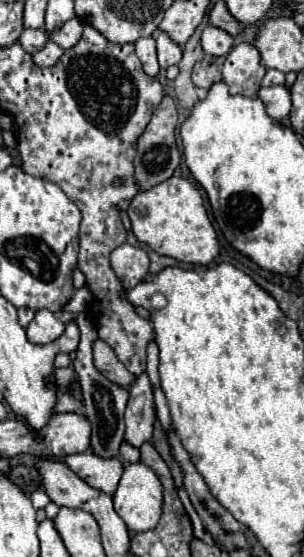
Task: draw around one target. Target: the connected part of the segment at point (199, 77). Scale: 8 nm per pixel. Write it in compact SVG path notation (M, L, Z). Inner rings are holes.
M206 56L204 60L196 62L192 70L192 84L196 88L208 88L212 86L212 82L218 82L218 80L220 80L220 70L214 56Z

